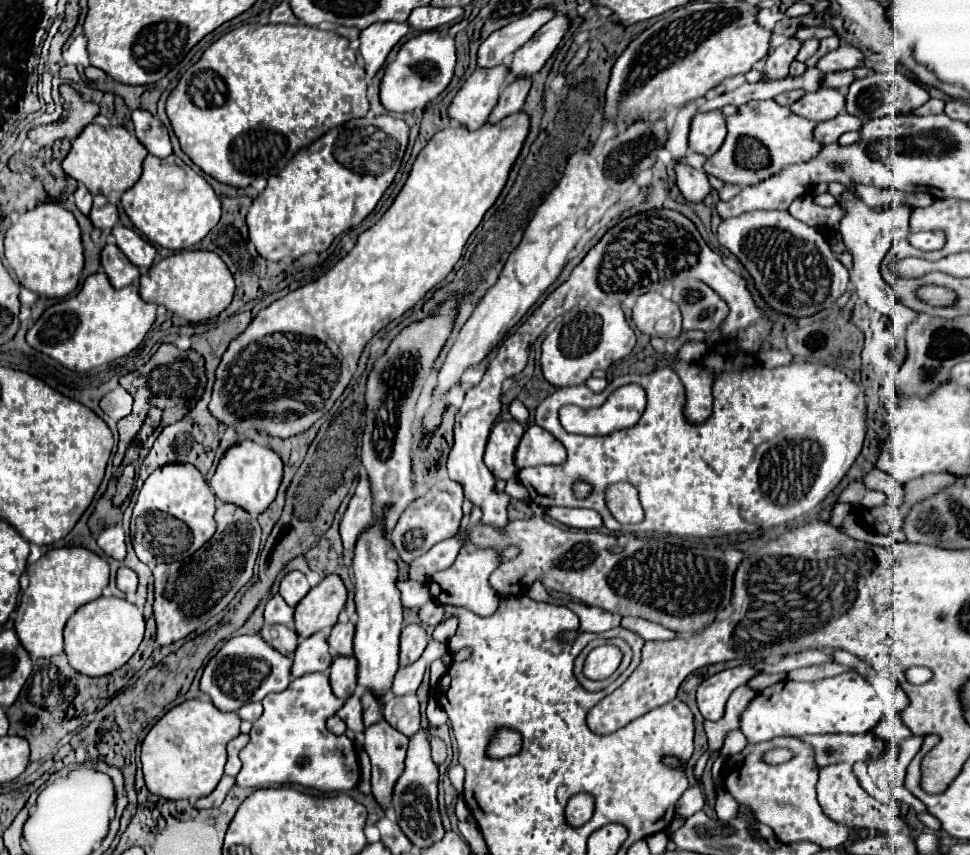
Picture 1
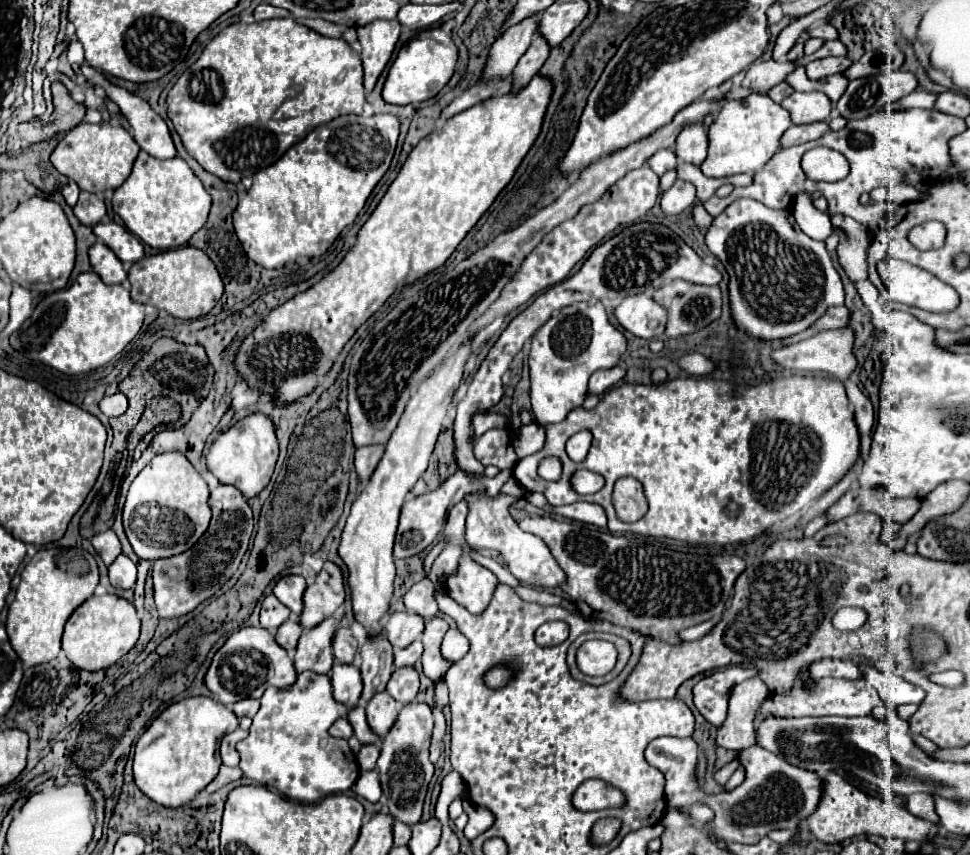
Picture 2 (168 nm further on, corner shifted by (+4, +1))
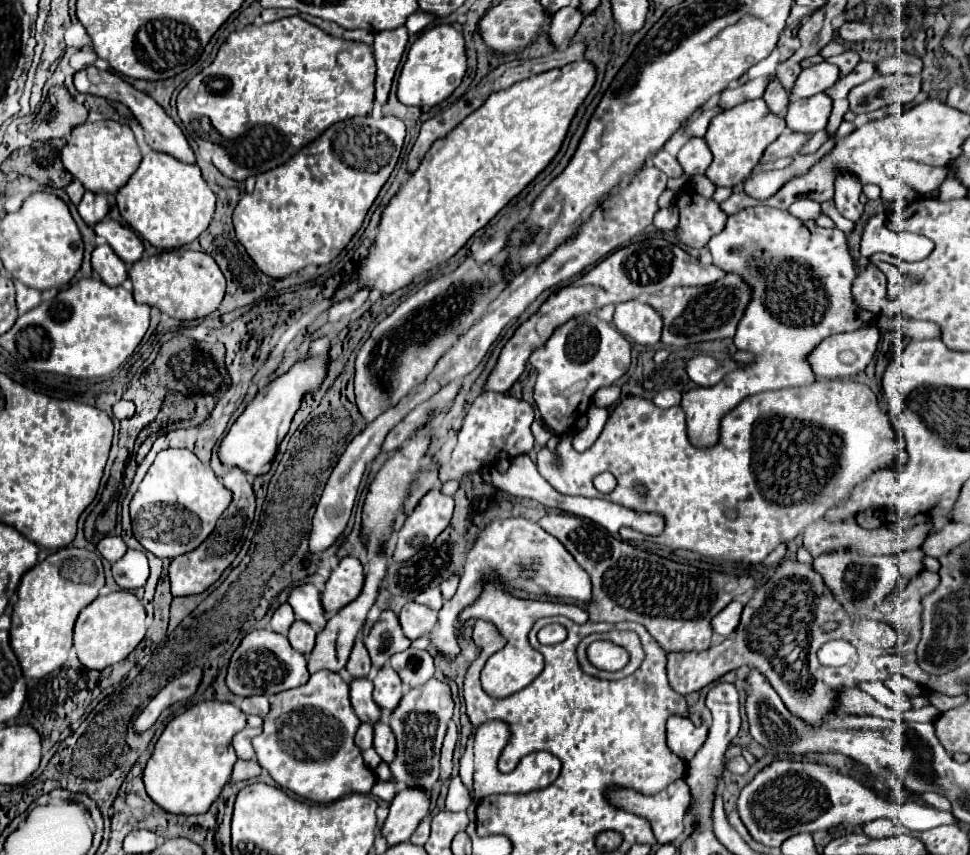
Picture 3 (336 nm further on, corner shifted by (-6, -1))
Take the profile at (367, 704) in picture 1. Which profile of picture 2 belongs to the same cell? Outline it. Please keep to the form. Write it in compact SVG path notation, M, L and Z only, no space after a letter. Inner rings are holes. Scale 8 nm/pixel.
M384 635L366 639L362 645L362 681L364 691L360 703L366 705L376 691L384 691L392 675L392 645Z

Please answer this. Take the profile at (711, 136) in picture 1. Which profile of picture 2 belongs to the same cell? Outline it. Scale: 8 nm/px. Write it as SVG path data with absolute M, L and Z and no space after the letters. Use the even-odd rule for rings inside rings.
M704 123L686 127L676 139L676 155L680 161L700 165L706 159L706 151L708 151L708 135Z

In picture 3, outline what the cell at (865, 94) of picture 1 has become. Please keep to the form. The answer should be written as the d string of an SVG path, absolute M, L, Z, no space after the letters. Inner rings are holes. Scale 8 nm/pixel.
M876 73L872 79L864 81L862 85L856 85L848 93L848 103L856 115L866 115L892 103L906 105L914 101L918 93L920 93L920 75Z

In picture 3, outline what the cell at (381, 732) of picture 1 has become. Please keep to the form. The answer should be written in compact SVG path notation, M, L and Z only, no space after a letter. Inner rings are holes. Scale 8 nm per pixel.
M384 665L384 669L378 669L374 675L374 701L388 713L400 703L404 695L400 677L390 665Z

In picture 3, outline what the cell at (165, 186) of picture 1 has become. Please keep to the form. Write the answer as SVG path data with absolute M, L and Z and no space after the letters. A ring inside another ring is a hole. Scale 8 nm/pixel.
M146 151L140 167L116 193L116 203L124 221L150 245L162 249L182 247L194 241L212 221L216 197L202 179L198 165L186 165L178 159Z

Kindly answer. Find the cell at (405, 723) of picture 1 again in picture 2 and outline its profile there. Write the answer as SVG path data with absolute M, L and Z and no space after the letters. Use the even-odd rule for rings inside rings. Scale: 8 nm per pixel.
M408 667L408 669L400 669L400 671L394 671L390 681L388 681L388 687L386 691L400 703L400 705L406 705L406 703L414 703L416 695L418 695L418 673L414 667Z

